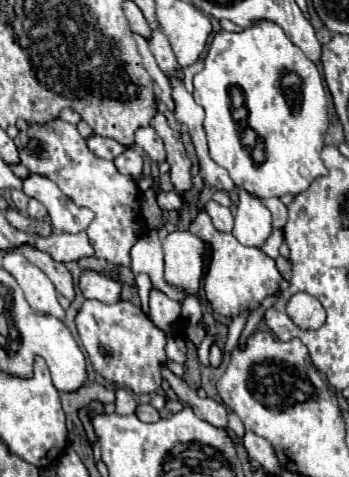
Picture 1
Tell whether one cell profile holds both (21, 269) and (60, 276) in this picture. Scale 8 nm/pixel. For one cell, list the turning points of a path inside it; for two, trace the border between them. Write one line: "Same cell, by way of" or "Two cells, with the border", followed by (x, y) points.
Two cells, with the border (18, 251), (30, 263), (39, 267), (48, 276), (59, 296)

